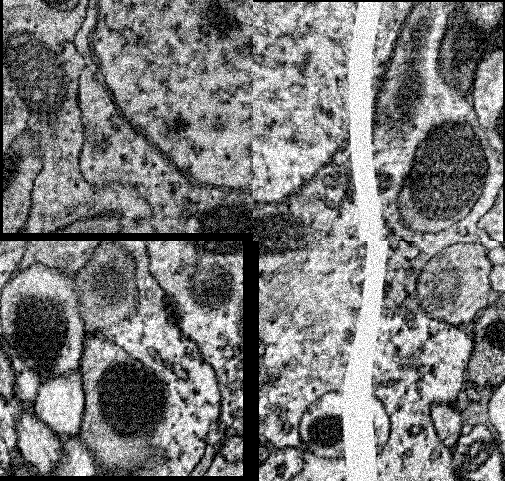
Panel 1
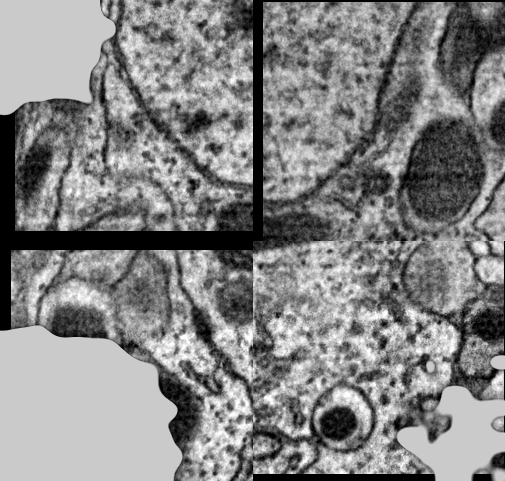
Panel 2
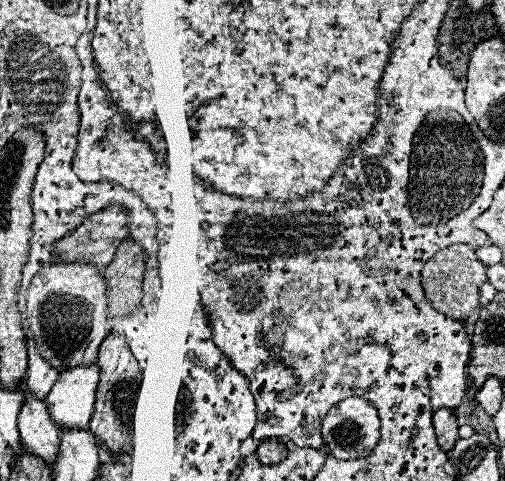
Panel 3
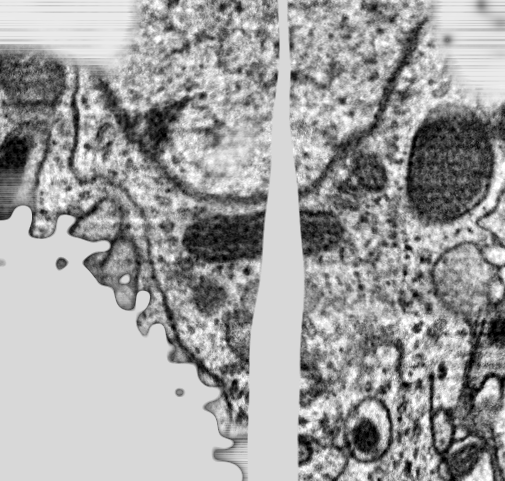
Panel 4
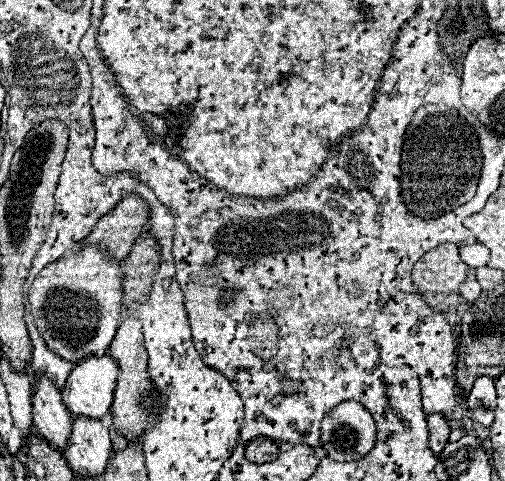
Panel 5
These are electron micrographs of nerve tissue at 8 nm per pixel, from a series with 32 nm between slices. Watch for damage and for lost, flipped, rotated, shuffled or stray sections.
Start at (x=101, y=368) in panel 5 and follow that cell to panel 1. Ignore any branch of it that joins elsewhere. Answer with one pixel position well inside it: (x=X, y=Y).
(x=59, y=404)

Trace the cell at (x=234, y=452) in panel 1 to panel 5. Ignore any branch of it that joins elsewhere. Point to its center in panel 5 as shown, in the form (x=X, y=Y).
(x=261, y=450)

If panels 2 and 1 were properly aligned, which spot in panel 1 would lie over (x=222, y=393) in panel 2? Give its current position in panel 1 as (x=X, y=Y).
(x=188, y=379)

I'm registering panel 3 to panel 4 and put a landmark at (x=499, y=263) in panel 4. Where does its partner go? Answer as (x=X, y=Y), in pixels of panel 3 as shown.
(x=489, y=263)

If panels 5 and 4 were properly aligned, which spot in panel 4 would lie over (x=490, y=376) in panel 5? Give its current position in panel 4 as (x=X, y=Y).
(x=500, y=376)

